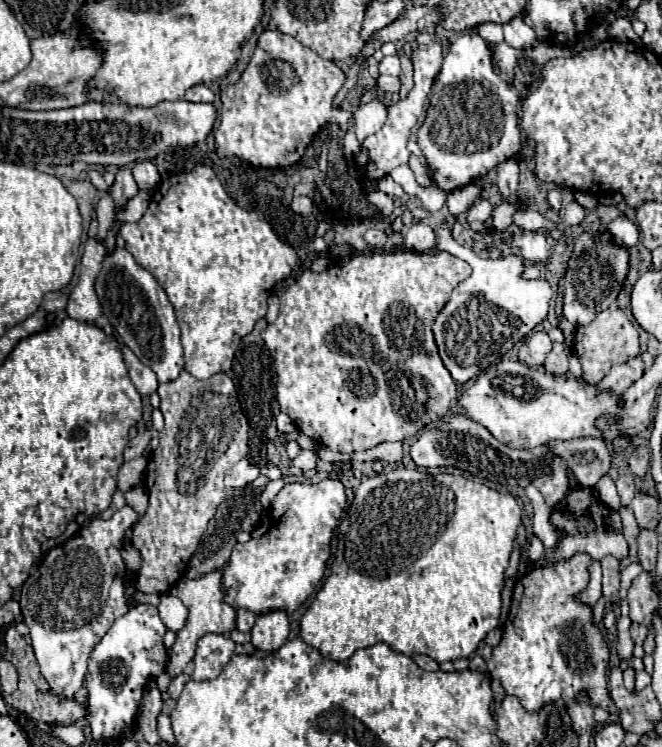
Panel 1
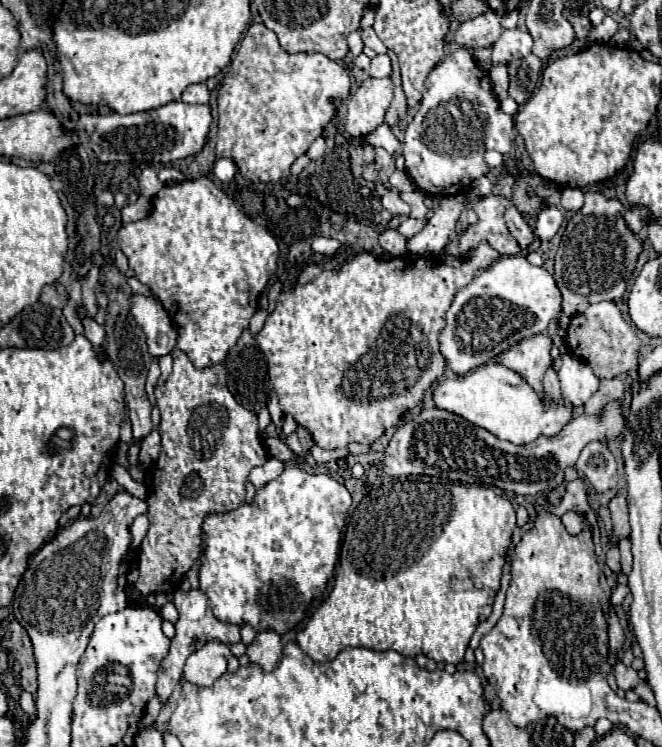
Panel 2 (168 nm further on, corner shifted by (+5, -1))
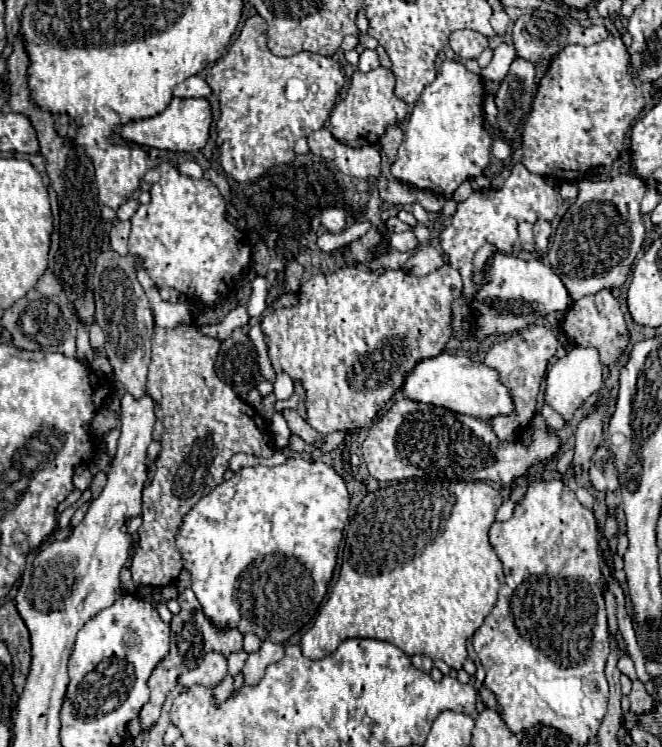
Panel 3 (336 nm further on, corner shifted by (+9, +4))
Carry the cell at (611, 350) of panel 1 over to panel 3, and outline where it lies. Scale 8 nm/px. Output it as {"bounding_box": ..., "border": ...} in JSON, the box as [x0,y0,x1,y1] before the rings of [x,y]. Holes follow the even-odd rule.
{"bounding_box":[561,290,629,366],"border":[[[599,290],[597,294],[589,294],[589,296],[573,302],[573,306],[567,310],[567,316],[565,316],[565,322],[561,324],[561,328],[577,346],[597,348],[601,362],[607,366],[619,360],[619,356],[623,354],[623,350],[629,342],[623,312],[619,308],[619,302],[613,298],[611,290]]]}

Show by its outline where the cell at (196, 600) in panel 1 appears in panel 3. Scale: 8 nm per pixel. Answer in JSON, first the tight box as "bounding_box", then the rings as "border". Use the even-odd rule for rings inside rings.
{"bounding_box":[139,588,243,730],"border":[[[185,588],[181,594],[179,594],[179,604],[181,604],[181,612],[177,616],[173,616],[171,620],[171,634],[173,634],[173,644],[171,644],[171,650],[167,654],[167,658],[163,662],[157,664],[157,668],[153,670],[147,686],[151,690],[151,698],[149,702],[141,708],[139,712],[139,722],[141,722],[141,730],[149,730],[151,726],[157,724],[159,720],[159,714],[161,714],[161,706],[167,698],[167,694],[175,688],[177,684],[177,678],[185,672],[185,670],[193,670],[197,666],[197,660],[203,658],[203,654],[207,652],[219,652],[219,654],[233,654],[233,652],[239,652],[243,650],[243,636],[237,628],[231,628],[231,630],[225,630],[225,632],[219,632],[207,618],[205,614],[201,612],[201,606],[193,594],[191,588]]]}

